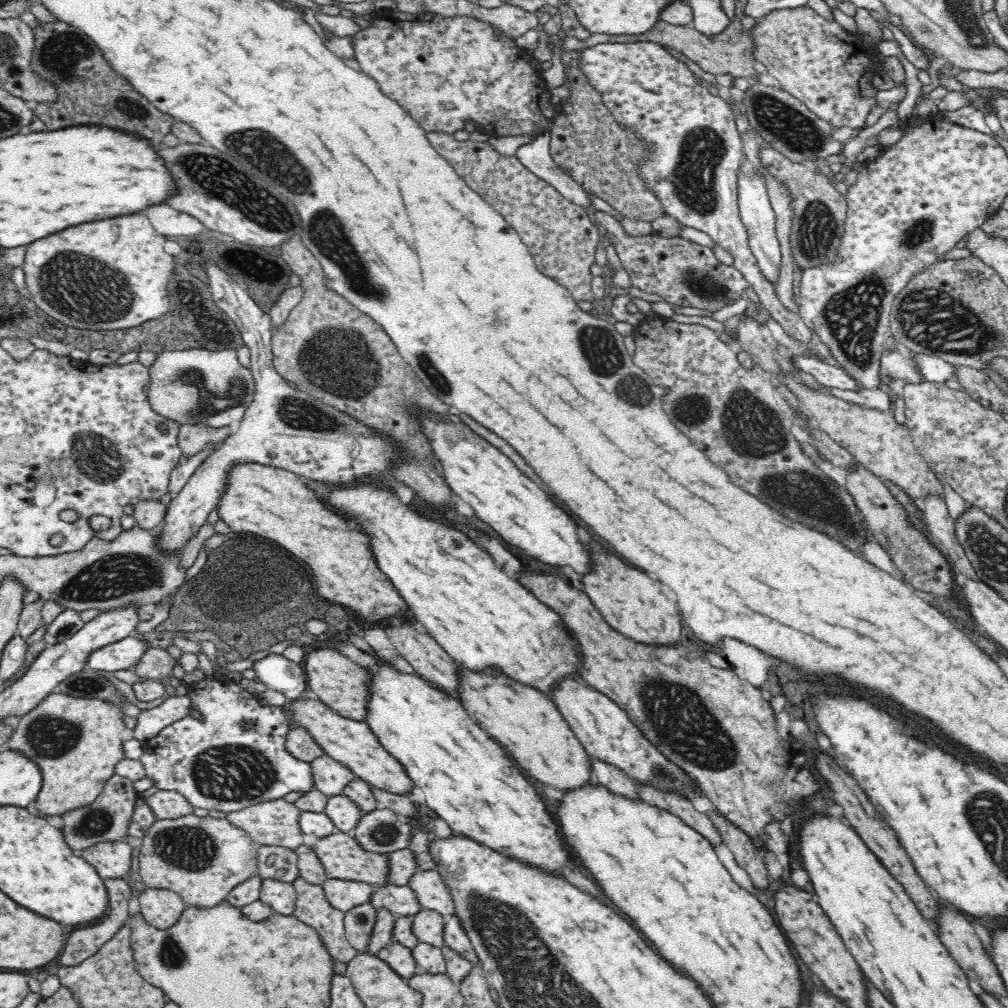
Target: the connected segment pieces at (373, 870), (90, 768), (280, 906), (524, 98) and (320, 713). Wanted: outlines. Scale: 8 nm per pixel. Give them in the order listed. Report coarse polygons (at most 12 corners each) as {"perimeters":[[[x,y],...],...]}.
{"perimeters":[[[349,832],[312,846],[327,878],[388,885],[389,854],[362,847]],[[54,692],[6,747],[41,816],[94,802],[126,758],[120,704]],[[263,880],[259,899],[277,914],[292,915],[293,883]],[[388,12],[353,38],[427,131],[542,132],[528,54],[472,17]],[[322,701],[298,702],[294,720],[356,777],[414,792],[408,773],[365,721]]]}

